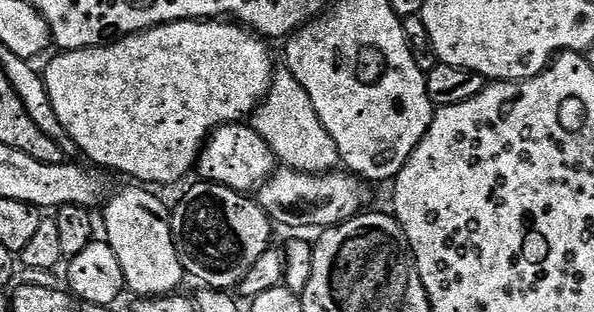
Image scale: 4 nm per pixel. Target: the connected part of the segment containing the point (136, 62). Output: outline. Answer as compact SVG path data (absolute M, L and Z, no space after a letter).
M225 19L176 21L98 45L96 49L58 52L58 57L43 69L43 76L59 123L63 123L78 150L94 161L94 166L126 173L137 180L134 182L149 187L173 185L194 172L205 140L220 125L244 122L260 105L275 72L265 45L268 44L256 33Z

